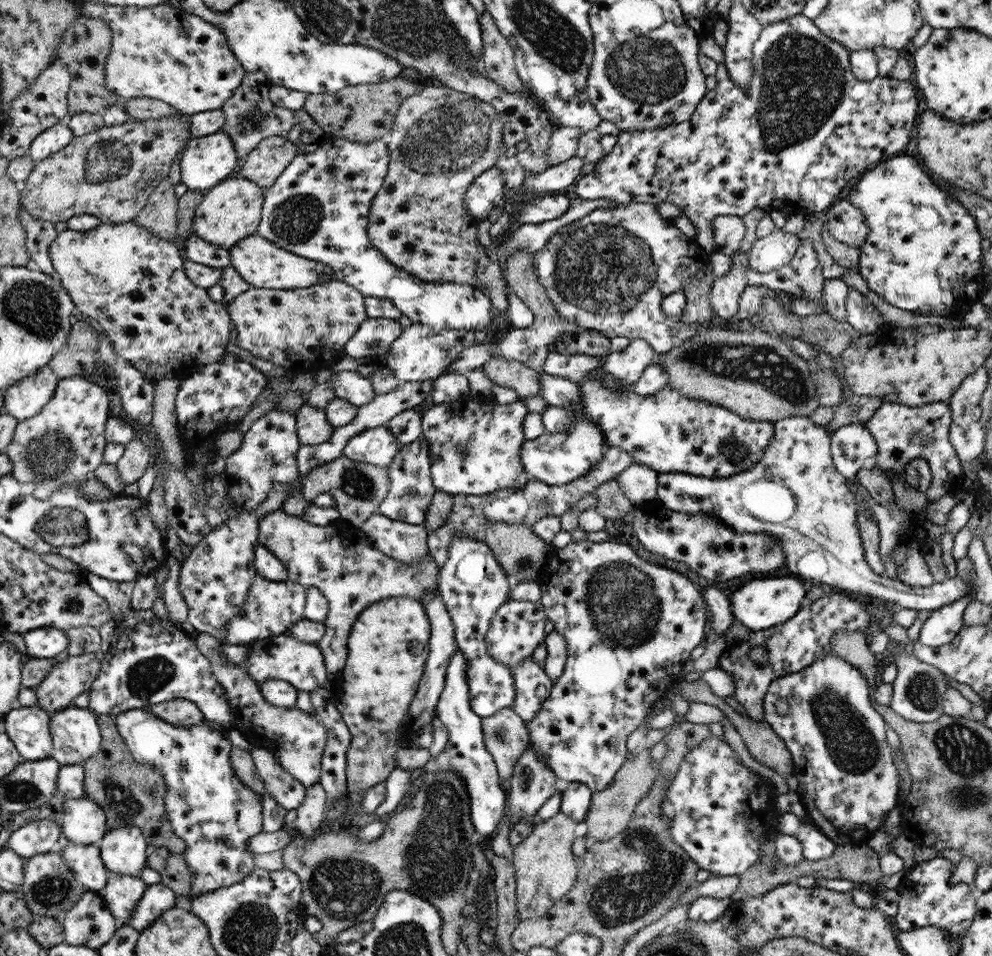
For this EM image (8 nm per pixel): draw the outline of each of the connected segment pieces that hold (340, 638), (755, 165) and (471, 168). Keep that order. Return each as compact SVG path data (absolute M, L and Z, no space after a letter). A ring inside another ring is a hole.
M284 510L268 512L260 524L258 524L258 541L262 543L275 556L285 564L290 580L297 581L298 584L305 586L307 590L316 588L324 594L329 604L329 611L325 618L325 633L318 642L317 647L324 655L324 664L328 669L328 674L339 672L345 667L349 658L348 640L353 630L353 624L357 622L358 616L370 604L380 600L402 596L412 598L420 602L424 596L434 598L434 588L438 586L439 567L431 556L426 556L420 564L405 564L394 558L388 557L380 549L376 548L368 539L364 532L359 528L351 529L344 524L316 525L306 522L301 517L292 516Z
M802 14L782 20L782 23L767 25L761 29L760 36L752 48L752 68L754 68L753 72L756 74L756 80L751 82L749 88L745 88L745 90L739 88L731 80L728 67L720 62L720 64L717 64L715 75L717 79L715 90L708 91L702 98L702 102L698 104L698 108L694 110L690 120L664 128L652 128L652 130L620 130L614 148L596 163L594 170L590 174L585 175L576 182L574 192L584 200L606 198L606 200L618 205L627 205L632 202L648 203L654 204L658 208L662 202L676 204L682 210L684 216L690 218L697 225L696 231L698 231L698 234L696 234L695 240L698 246L706 249L706 252L710 254L713 252L715 244L712 222L716 216L731 215L742 218L744 214L755 207L765 210L776 208L787 215L800 213L806 216L815 212L822 212L822 210L831 207L834 202L840 199L842 188L852 178L860 176L864 170L869 170L872 166L904 151L908 140L910 140L910 131L914 128L914 122L917 121L917 116L919 116L920 112L918 107L920 91L913 81L878 76L870 82L861 82L852 73L850 54L850 50L833 38L824 35L814 25L814 21L809 20Z
M421 86L421 89L409 96L400 105L397 115L393 119L392 128L388 134L388 158L389 166L385 176L382 188L378 190L378 194L374 196L373 206L370 208L369 216L369 236L370 243L382 252L388 261L396 265L404 271L412 273L424 281L450 281L458 284L468 284L477 286L476 282L476 265L478 265L478 249L479 244L479 227L478 224L481 220L473 218L468 208L464 206L464 195L470 188L470 185L478 178L483 172L492 168L497 163L498 158L506 151L504 140L502 140L502 133L504 122L498 118L498 114L494 107L475 96L468 95L465 92L446 88L445 86Z

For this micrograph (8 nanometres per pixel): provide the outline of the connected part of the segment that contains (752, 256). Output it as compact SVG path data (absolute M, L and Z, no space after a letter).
M776 229L768 236L756 239L749 250L748 265L758 273L771 273L786 266L800 246L800 236Z

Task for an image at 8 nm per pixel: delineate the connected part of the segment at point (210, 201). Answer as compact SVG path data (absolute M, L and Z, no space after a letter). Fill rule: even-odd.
M244 177L226 179L205 192L204 198L196 207L193 229L196 236L224 250L234 248L234 244L257 234L257 228L264 214L265 189Z

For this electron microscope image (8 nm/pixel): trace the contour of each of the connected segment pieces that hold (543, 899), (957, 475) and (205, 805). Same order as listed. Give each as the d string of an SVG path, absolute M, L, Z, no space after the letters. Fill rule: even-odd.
M558 812L534 826L534 830L512 848L518 901L516 906L521 922L545 916L574 886L578 865L572 853L572 844L576 838L574 830L577 824L570 816Z
M947 401L920 407L883 402L866 423L877 444L875 469L882 471L888 479L890 476L902 478L907 474L907 467L912 460L925 459L933 476L926 495L928 502L958 494L966 484L962 462L949 440L951 425L952 411Z
M147 708L127 711L114 719L122 740L136 762L158 768L156 771L162 772L166 780L165 804L168 820L174 834L186 842L182 855L194 876L189 894L200 896L218 888L228 888L252 874L256 869L255 856L248 844L252 836L262 833L262 797L238 779L233 765L230 764L234 746L222 729L212 729L204 723L190 727L174 725L154 715Z

